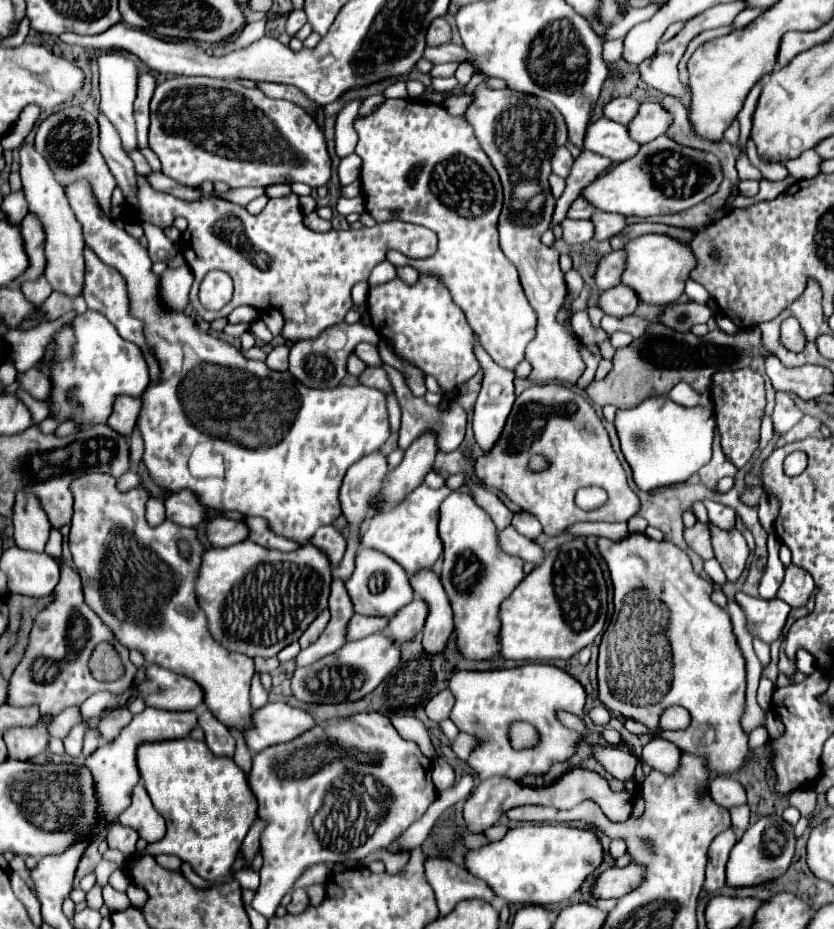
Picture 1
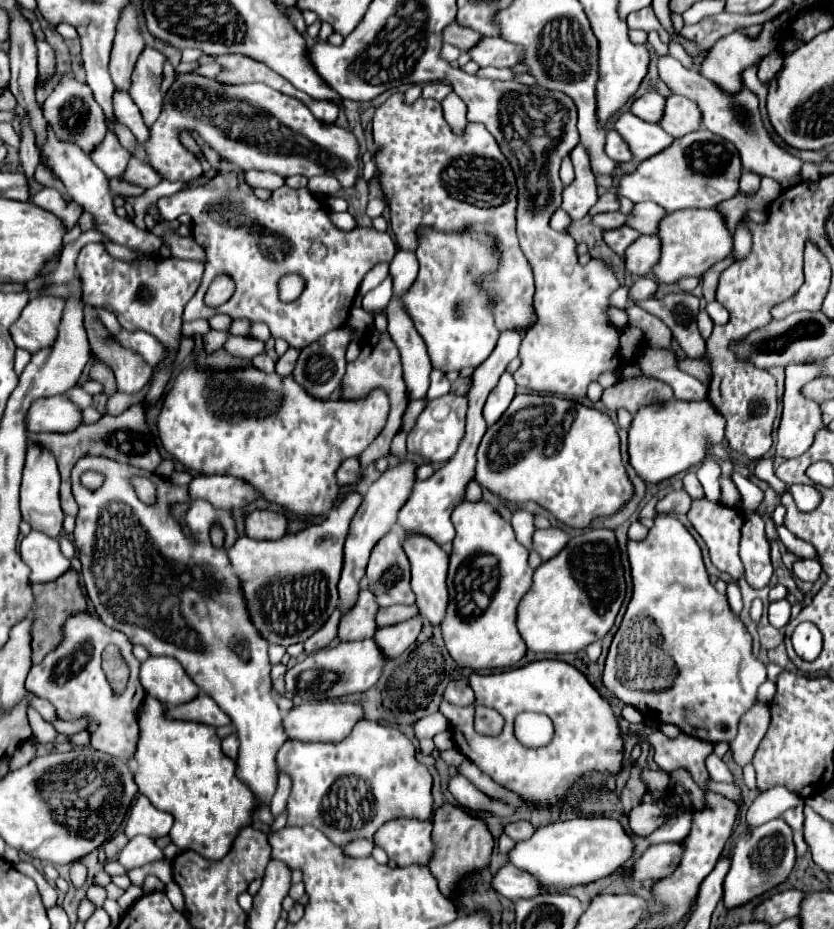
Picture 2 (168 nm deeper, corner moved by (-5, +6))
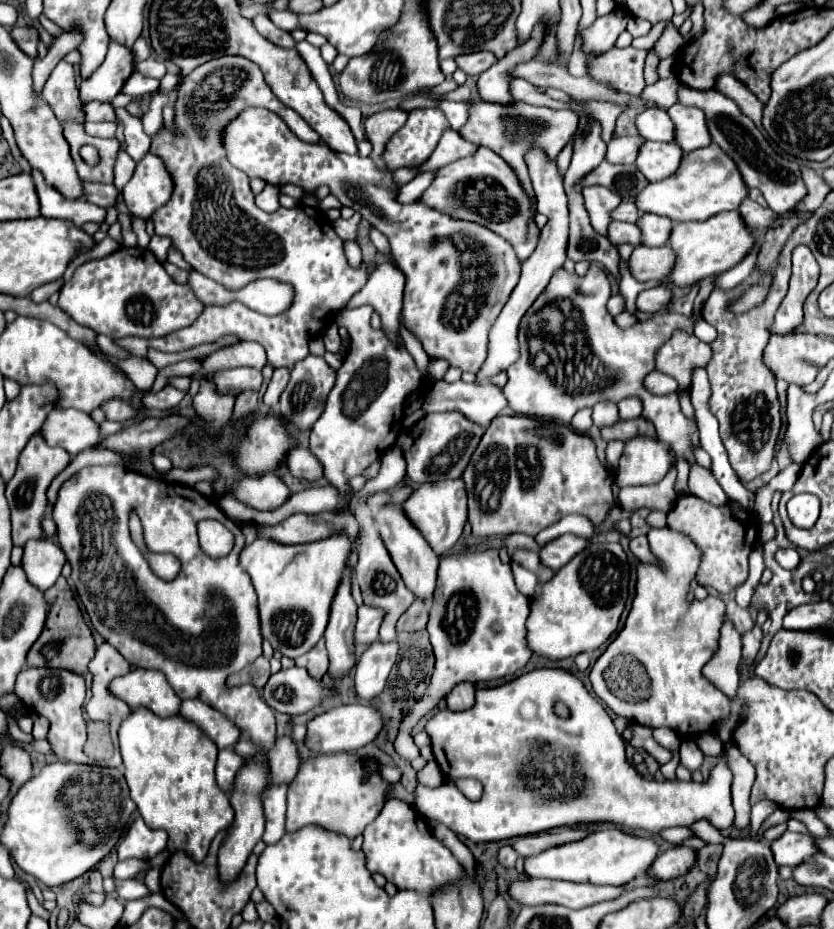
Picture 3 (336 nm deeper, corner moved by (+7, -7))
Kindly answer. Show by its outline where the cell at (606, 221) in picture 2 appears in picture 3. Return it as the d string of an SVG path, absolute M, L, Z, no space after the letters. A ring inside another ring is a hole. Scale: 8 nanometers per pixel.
M612 222L608 228L608 238L612 240L612 244L620 246L620 244L632 244L634 248L640 246L640 228L636 224L628 224L628 222Z

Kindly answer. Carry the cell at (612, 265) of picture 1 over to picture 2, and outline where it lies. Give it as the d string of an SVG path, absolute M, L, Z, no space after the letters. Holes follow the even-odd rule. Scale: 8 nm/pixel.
M642 235L626 249L624 269L630 275L648 275L660 257L660 241L654 235Z

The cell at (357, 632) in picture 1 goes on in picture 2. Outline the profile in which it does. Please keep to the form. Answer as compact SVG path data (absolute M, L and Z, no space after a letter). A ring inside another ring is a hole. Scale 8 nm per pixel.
M392 605L392 607L380 607L376 613L376 625L380 627L388 627L400 621L406 621L410 617L418 615L418 607L416 605Z

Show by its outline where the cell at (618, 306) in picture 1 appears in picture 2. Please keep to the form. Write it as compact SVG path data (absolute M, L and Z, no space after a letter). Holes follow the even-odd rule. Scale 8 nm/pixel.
M640 277L638 281L632 283L632 287L628 289L628 297L630 301L640 301L640 299L650 299L656 291L656 281L650 277Z

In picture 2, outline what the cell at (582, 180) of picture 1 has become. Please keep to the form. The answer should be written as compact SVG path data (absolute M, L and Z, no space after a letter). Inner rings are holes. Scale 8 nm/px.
M612 129L606 133L604 153L606 153L612 161L616 161L616 163L628 163L628 161L632 161L632 153L628 151L626 143L620 139L618 133L612 133Z

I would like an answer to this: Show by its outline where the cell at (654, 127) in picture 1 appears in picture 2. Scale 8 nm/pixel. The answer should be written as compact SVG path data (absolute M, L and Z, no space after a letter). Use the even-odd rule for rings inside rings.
M670 95L666 97L664 117L658 121L658 125L672 137L682 137L690 131L700 129L700 111L690 99L682 95Z

